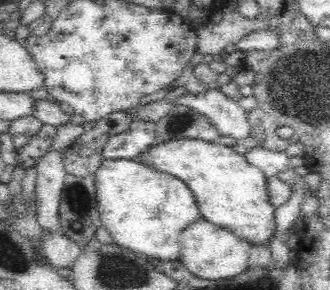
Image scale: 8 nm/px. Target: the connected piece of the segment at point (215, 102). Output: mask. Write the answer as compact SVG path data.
M217 88L201 94L187 94L175 100L175 107L187 107L205 117L220 136L231 136L238 141L250 138L248 112Z

